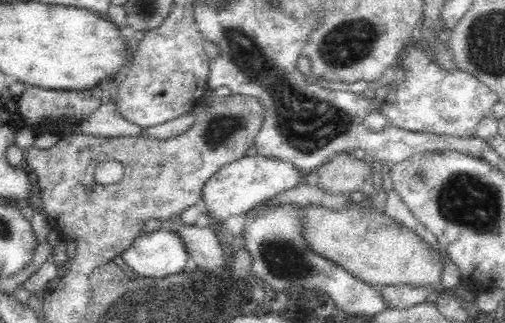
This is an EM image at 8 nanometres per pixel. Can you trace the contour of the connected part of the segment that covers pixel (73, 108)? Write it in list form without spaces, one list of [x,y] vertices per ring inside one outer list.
[[[29,85],[20,96],[16,96],[18,112],[28,127],[44,118],[67,118],[80,120],[100,106],[102,88],[98,85],[90,90],[67,91],[40,88]]]

